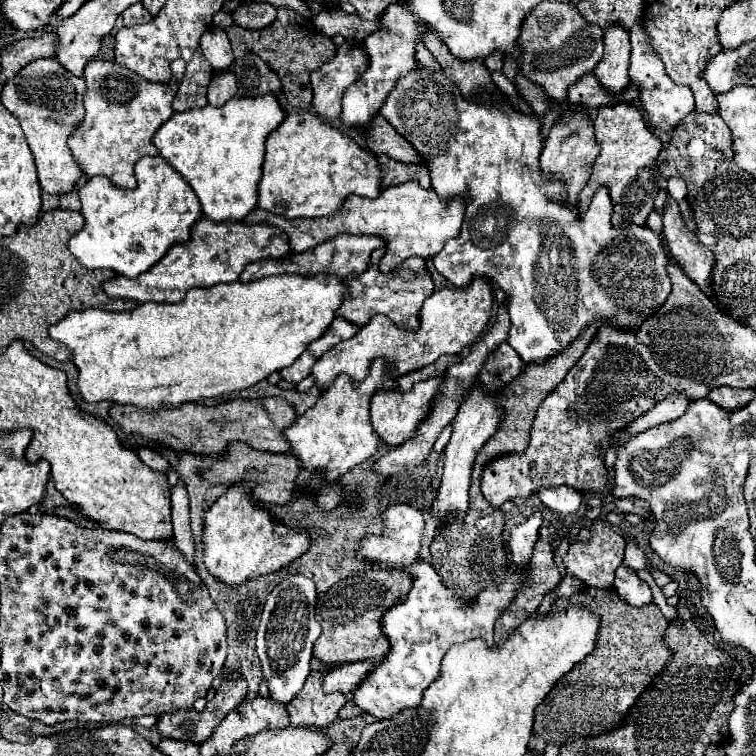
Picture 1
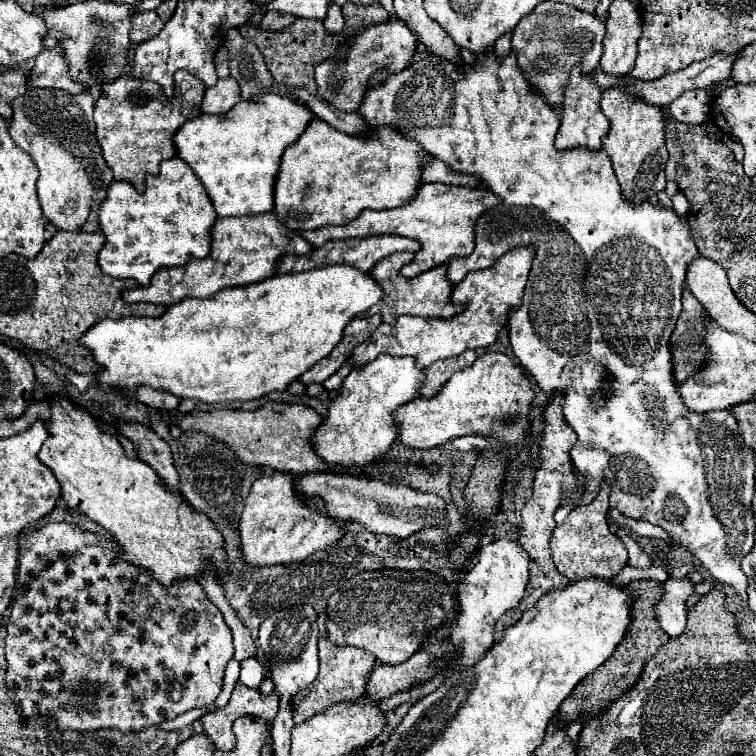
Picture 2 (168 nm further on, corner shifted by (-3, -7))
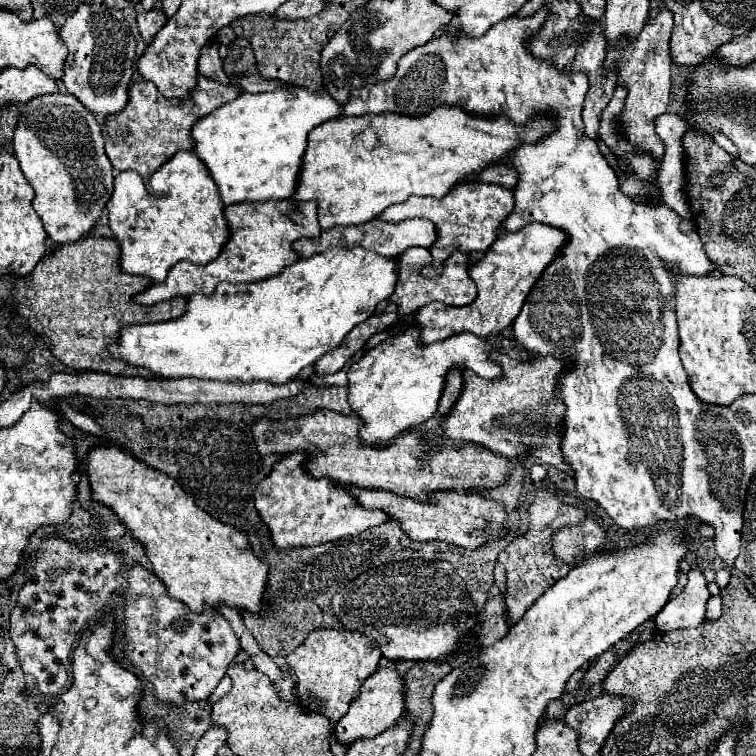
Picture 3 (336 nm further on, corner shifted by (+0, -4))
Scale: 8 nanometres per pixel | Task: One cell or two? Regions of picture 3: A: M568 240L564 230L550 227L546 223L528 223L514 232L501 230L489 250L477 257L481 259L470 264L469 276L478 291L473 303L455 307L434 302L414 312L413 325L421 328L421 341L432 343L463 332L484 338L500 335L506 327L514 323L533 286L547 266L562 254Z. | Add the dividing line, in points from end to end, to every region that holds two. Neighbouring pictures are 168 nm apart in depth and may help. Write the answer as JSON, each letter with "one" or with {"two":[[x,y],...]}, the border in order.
{"A":"one"}

